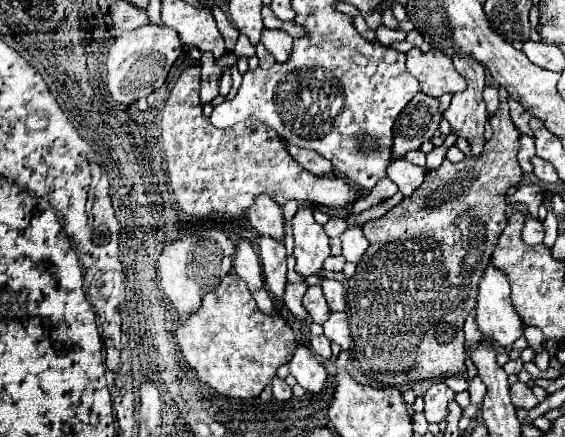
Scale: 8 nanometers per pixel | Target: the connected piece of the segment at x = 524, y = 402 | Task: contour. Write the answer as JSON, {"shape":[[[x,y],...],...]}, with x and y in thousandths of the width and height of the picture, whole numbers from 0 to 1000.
{"shape":[[[922,872],[904,881],[904,913],[908,913],[912,931],[922,931],[922,936],[943,936],[954,922],[954,913],[940,895],[940,886]]]}

